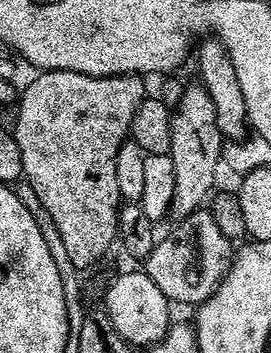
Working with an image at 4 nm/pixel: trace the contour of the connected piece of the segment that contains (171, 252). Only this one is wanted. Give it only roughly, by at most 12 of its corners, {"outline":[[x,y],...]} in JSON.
{"outline":[[205,208],[156,241],[143,271],[167,299],[198,306],[231,266]]}

